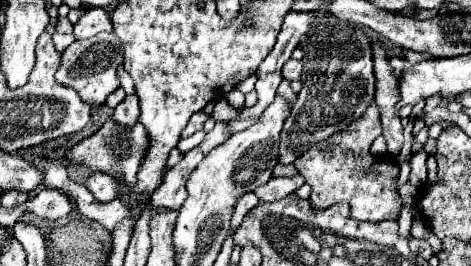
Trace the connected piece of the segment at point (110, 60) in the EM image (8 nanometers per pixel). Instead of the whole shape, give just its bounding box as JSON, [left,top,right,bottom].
[57,32,123,108]

